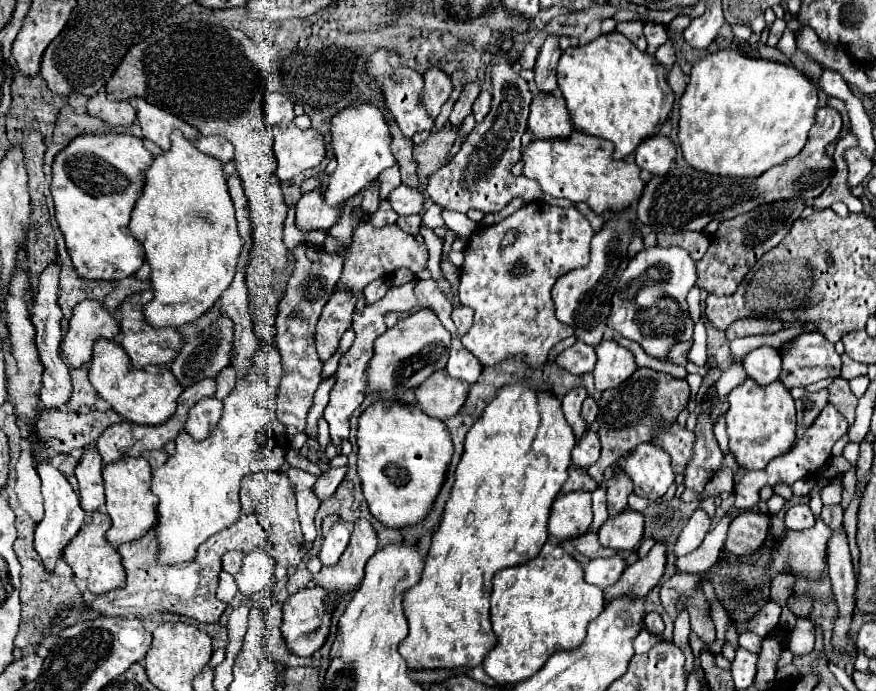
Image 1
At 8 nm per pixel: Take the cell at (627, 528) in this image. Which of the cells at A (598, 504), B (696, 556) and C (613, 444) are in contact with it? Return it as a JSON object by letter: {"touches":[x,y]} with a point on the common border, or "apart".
{"A":{"touches":[603,523]},"B":"apart","C":"apart"}

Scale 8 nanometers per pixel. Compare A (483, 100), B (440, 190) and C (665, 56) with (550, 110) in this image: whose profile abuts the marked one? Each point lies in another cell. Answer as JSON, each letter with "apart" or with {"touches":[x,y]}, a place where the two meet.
{"A":"apart","B":{"touches":[529,110]},"C":"apart"}

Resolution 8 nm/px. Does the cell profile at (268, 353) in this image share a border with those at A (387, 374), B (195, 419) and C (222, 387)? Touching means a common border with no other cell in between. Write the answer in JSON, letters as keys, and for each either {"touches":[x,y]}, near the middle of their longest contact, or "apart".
{"A":"apart","B":{"touches":[210,432]},"C":{"touches":[231,391]}}

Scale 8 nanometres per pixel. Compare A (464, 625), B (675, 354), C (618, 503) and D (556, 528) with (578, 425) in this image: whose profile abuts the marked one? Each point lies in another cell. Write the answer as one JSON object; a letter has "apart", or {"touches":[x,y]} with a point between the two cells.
{"A":{"touches":[567,419]},"B":"apart","C":"apart","D":"apart"}

